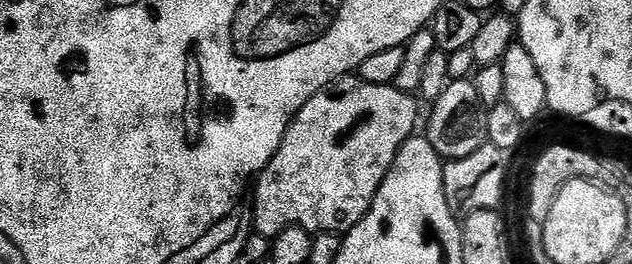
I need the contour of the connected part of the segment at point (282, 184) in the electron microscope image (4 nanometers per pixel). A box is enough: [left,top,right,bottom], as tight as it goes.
[254,76,419,239]

